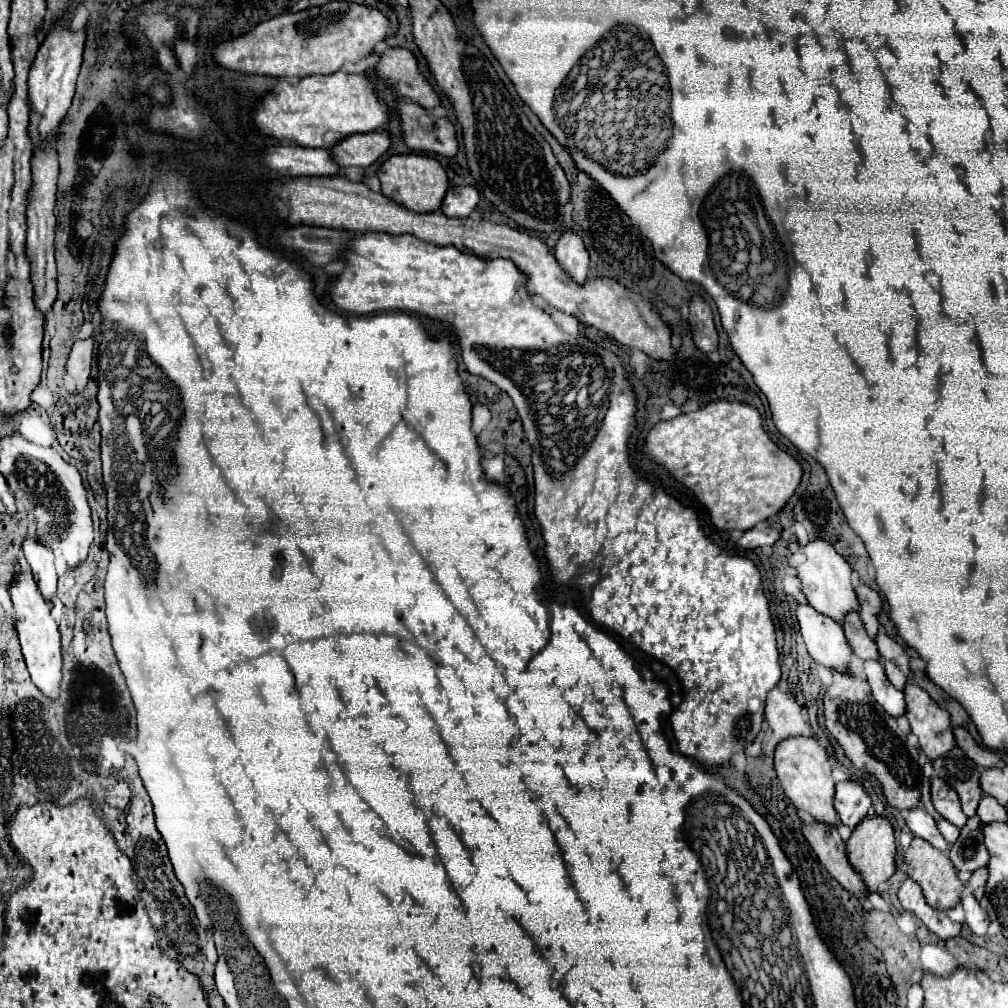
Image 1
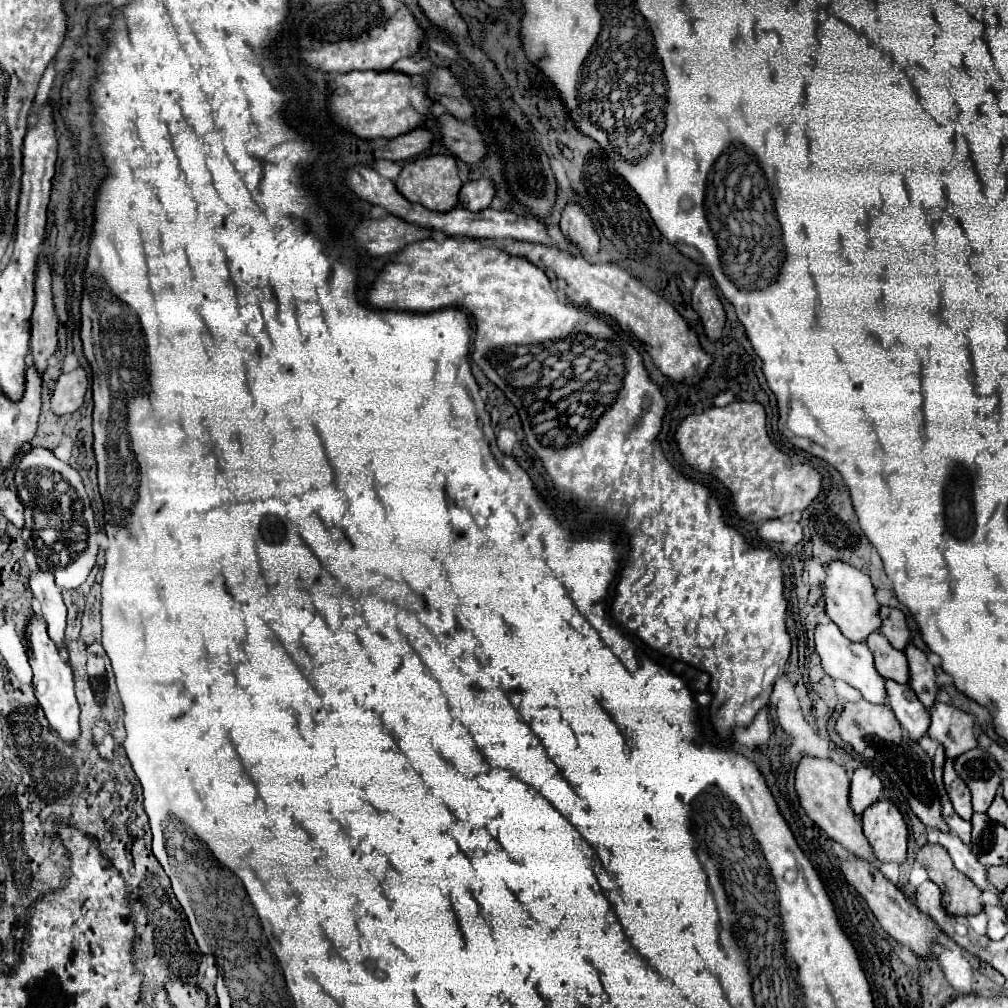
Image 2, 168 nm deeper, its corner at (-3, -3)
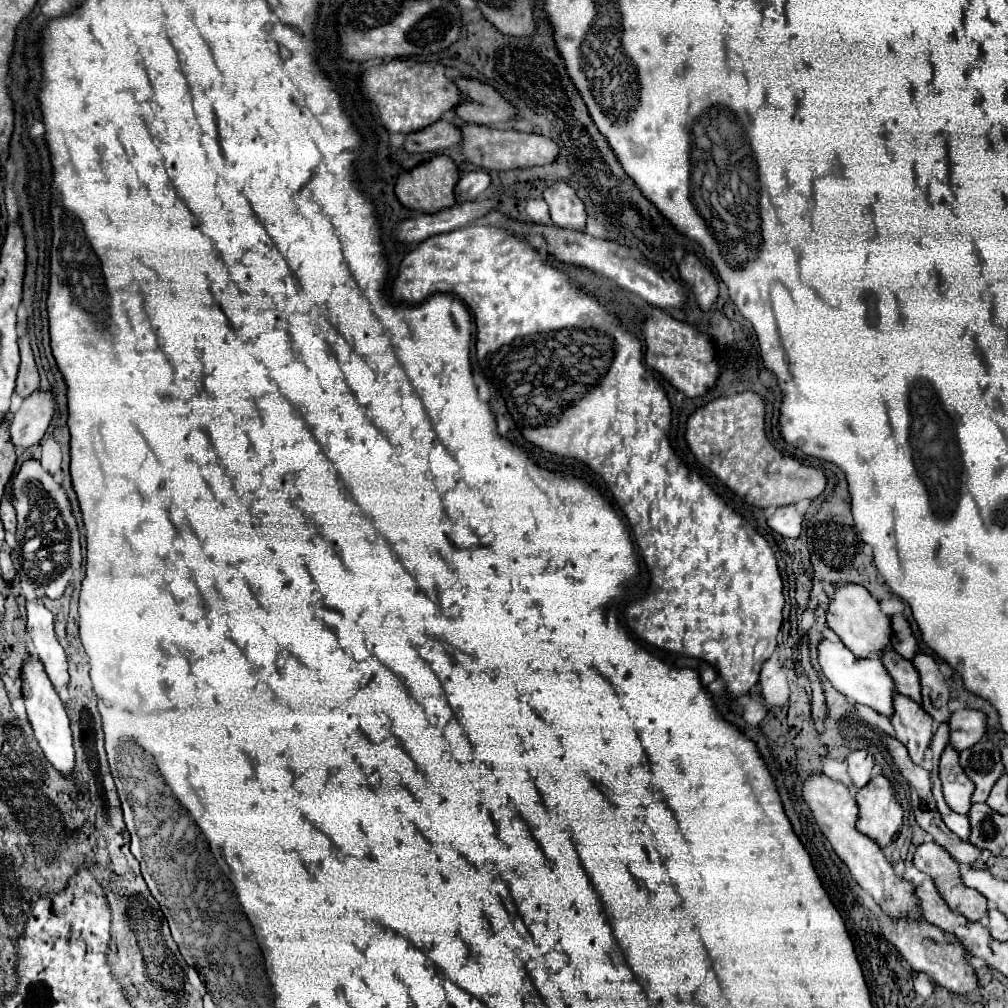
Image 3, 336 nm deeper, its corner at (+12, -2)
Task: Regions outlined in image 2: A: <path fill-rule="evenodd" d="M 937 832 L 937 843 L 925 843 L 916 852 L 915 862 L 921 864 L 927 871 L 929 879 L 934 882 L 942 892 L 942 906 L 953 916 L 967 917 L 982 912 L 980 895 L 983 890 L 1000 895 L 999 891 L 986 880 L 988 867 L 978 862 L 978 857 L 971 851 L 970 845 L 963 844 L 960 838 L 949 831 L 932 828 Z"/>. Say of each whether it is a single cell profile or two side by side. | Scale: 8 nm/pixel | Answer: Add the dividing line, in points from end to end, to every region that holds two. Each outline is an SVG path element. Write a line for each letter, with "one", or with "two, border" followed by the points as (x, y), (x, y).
A: two, border (936, 844), (938, 843), (948, 853), (952, 863), (982, 890)

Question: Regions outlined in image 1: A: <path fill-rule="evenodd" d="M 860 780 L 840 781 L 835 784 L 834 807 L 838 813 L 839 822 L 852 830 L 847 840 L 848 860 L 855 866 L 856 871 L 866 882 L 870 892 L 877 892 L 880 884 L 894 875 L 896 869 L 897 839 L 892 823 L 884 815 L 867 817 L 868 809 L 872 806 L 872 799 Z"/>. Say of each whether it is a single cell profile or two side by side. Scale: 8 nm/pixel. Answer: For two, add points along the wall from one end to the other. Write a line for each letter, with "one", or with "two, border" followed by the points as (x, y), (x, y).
A: one

